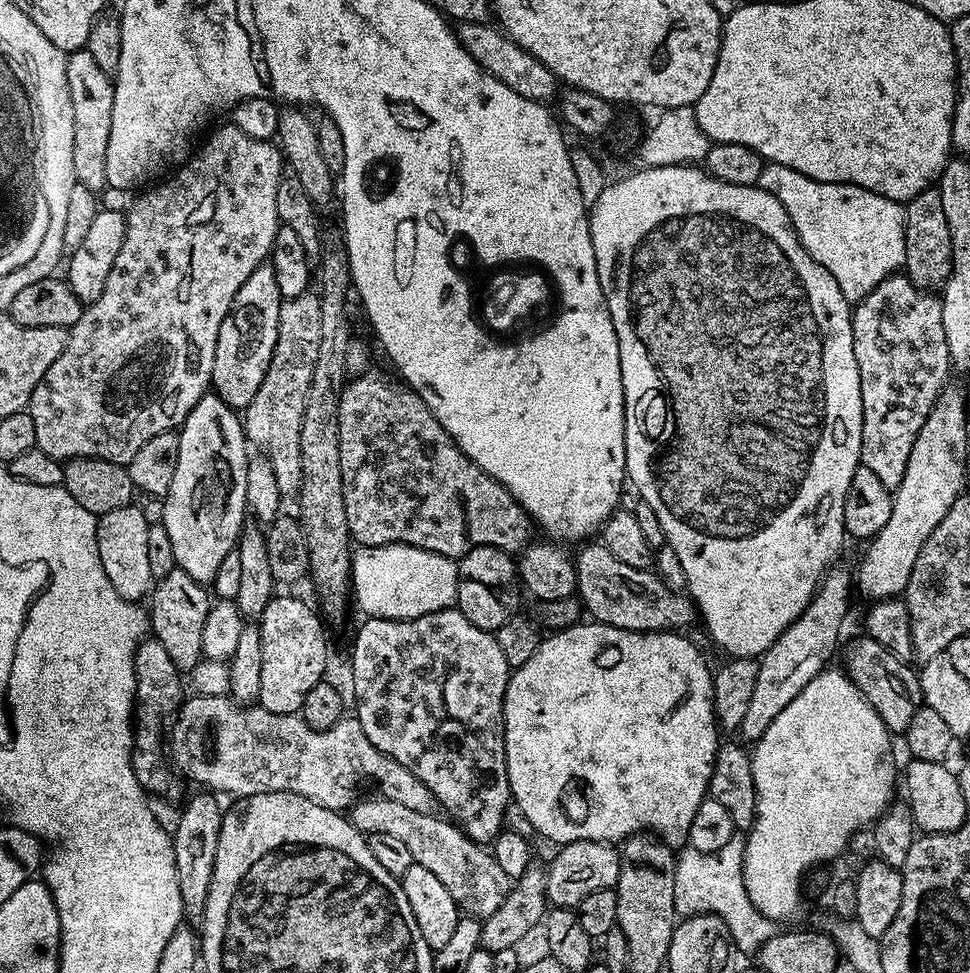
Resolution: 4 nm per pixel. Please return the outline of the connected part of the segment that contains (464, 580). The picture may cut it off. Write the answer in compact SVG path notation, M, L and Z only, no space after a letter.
M478 546L459 557L456 569L455 607L474 626L496 633L510 617L517 615L522 593L522 581L513 553L503 552L494 546Z

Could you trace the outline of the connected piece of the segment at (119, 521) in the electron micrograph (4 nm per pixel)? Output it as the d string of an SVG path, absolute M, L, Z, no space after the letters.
M136 502L122 506L122 510L110 510L110 514L96 521L98 558L102 558L102 570L106 570L110 586L114 586L114 590L118 590L118 594L127 600L143 601L143 596L145 599L154 587L146 546L148 525L143 507Z

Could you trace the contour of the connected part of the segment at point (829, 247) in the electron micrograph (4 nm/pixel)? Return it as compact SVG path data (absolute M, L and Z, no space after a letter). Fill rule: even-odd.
M765 163L760 175L759 187L782 202L786 214L792 223L792 229L798 234L802 246L838 282L838 290L849 302L861 300L874 290L890 275L899 273L904 267L906 254L906 238L904 237L905 205L898 200L891 200L882 194L874 194L857 184L835 184L834 182L818 182L806 174L798 174L798 170L790 170L790 166Z

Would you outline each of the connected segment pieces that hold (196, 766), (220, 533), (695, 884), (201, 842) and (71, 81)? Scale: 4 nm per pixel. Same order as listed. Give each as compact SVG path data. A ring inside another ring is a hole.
M192 694L177 708L171 721L170 731L166 736L166 752L170 757L171 767L185 781L193 780L194 783L200 784L196 786L203 786L217 793L229 792L232 798L243 798L263 792L289 792L302 798L310 798L310 802L318 802L318 806L326 806L330 810L343 813L351 809L354 803L354 797L357 795L356 780L372 779L380 783L379 795L390 798L410 810L432 812L437 807L426 782L419 780L393 756L382 754L382 750L378 750L378 746L374 746L370 738L366 738L366 730L362 730L359 720L355 718L345 718L330 726L330 730L319 732L306 726L306 722L298 714L274 714L259 706L237 704L229 695Z
M205 394L190 410L190 414L184 419L184 423L178 429L180 445L178 446L178 470L174 470L174 482L170 482L170 490L167 496L163 497L164 501L164 519L162 523L166 526L166 534L170 534L170 542L174 542L174 558L176 567L181 568L190 578L194 578L198 583L205 586L211 585L218 574L218 566L222 566L222 558L230 554L236 547L240 538L240 529L246 523L246 509L248 507L246 498L246 472L250 459L250 445L244 434L244 426L237 409L231 408L222 398L215 394Z
M737 834L722 846L722 850L703 852L685 847L676 858L674 874L674 906L677 917L687 918L712 914L722 918L736 943L737 953L759 953L761 946L771 936L775 936L778 928L773 920L766 918L750 900L744 885L744 841L743 835Z
M200 790L197 796L188 800L188 805L180 812L176 829L171 829L174 846L174 866L178 870L178 890L182 894L182 906L187 923L203 925L206 898L210 894L210 882L214 878L214 862L218 858L218 838L222 830L224 812L217 797L211 791Z
M87 50L73 52L66 62L66 82L70 86L70 102L74 106L74 174L76 183L94 193L108 183L106 178L106 146L110 146L110 118L114 118L114 80L107 76Z

